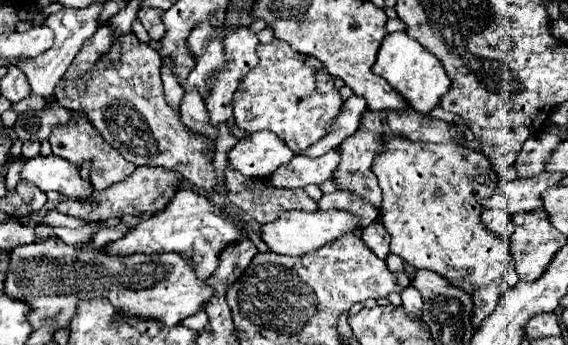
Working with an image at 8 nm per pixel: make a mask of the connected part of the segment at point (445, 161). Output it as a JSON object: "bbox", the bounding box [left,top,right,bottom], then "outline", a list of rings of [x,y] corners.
{"bbox":[373,135,511,293],"outline":[[[389,135],[381,141],[381,151],[373,161],[373,173],[379,179],[383,191],[383,201],[379,207],[379,219],[391,235],[391,253],[405,259],[415,269],[429,269],[443,275],[449,283],[455,283],[467,293],[473,293],[477,287],[489,285],[493,279],[501,279],[511,253],[507,243],[497,241],[491,231],[481,223],[481,201],[495,193],[501,179],[491,171],[485,155],[479,151],[461,147],[461,145],[435,145],[403,139],[399,135]]]}

